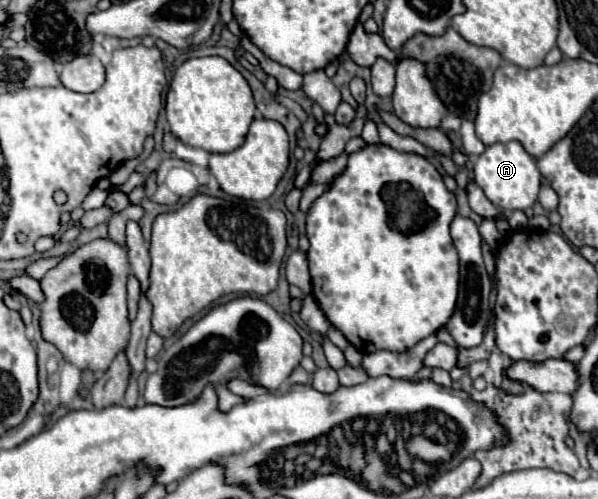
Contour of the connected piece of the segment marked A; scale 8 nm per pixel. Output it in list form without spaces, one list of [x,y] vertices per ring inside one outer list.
[[[519,141],[489,145],[477,157],[473,173],[475,173],[473,175],[475,183],[481,185],[487,199],[505,211],[515,211],[515,209],[523,211],[537,201],[539,185],[541,185],[541,173],[535,165],[535,159],[523,149],[523,145]]]

